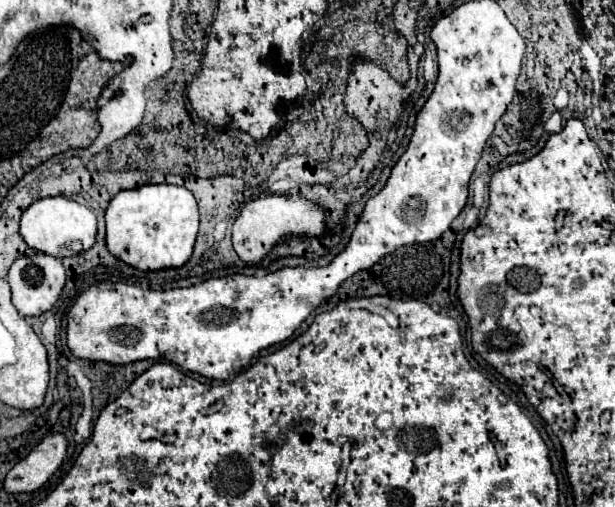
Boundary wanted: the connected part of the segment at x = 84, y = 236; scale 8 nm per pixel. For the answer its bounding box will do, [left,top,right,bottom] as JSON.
[21,196,97,258]

